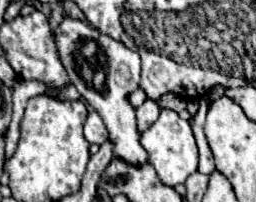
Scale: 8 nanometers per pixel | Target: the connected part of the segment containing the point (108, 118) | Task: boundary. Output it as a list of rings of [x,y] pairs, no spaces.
[[[67,17],[55,31],[55,43],[71,83],[105,121],[109,129],[109,141],[113,143],[113,155],[135,167],[147,163],[149,155],[139,143],[141,135],[137,131],[135,107],[129,103],[129,95],[139,87],[139,55],[123,47],[123,43],[115,43],[115,39],[109,35],[99,33],[89,23]]]

